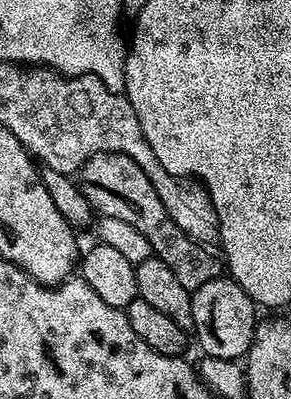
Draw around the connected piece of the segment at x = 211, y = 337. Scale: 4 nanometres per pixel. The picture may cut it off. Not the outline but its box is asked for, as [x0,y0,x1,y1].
[191,275,258,361]

